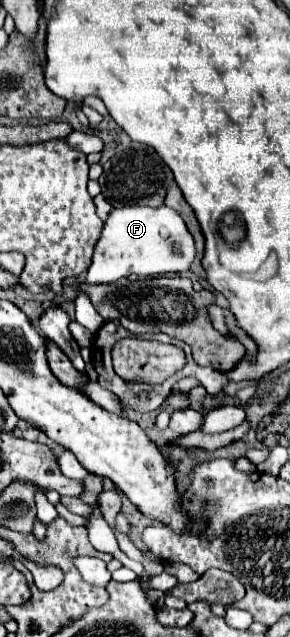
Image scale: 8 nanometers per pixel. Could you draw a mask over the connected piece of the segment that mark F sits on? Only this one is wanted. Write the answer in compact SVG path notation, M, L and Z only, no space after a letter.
M126 206L112 210L104 222L102 236L94 248L92 264L86 272L86 284L110 284L124 276L160 276L188 272L196 256L194 240L186 232L184 220L178 212L160 206Z

